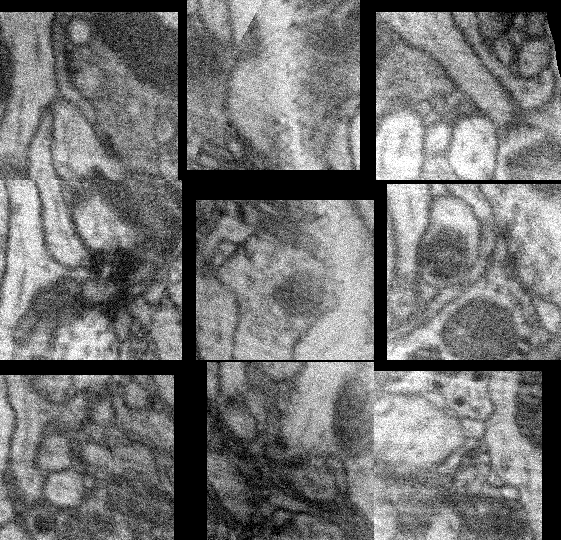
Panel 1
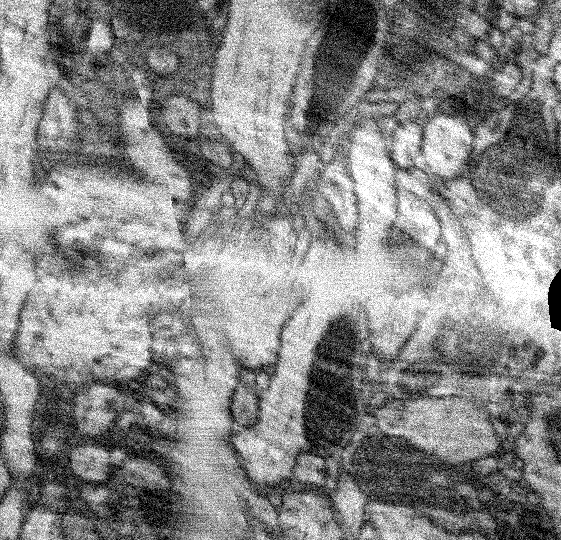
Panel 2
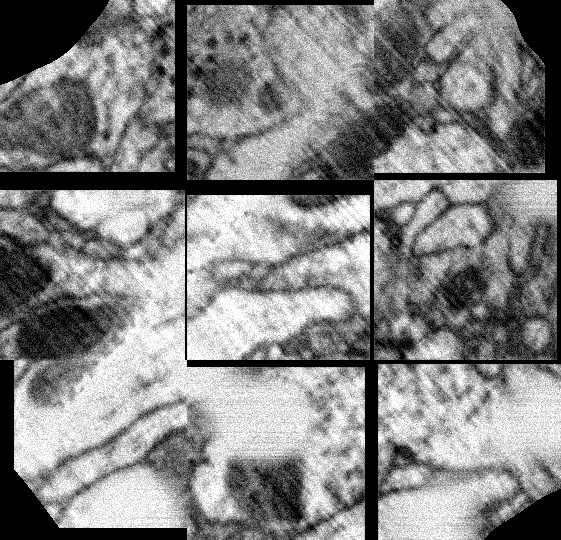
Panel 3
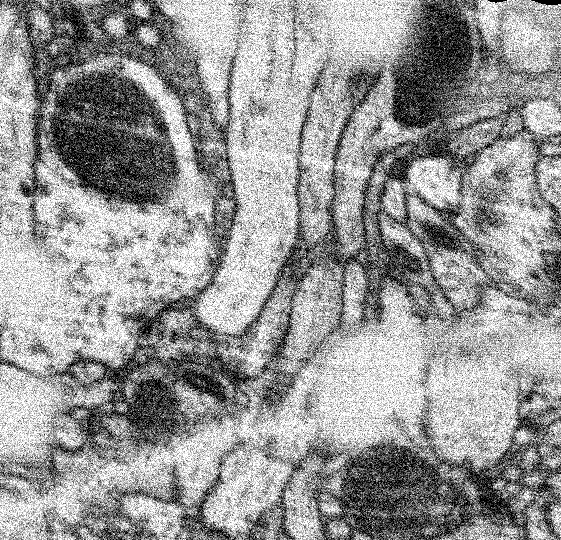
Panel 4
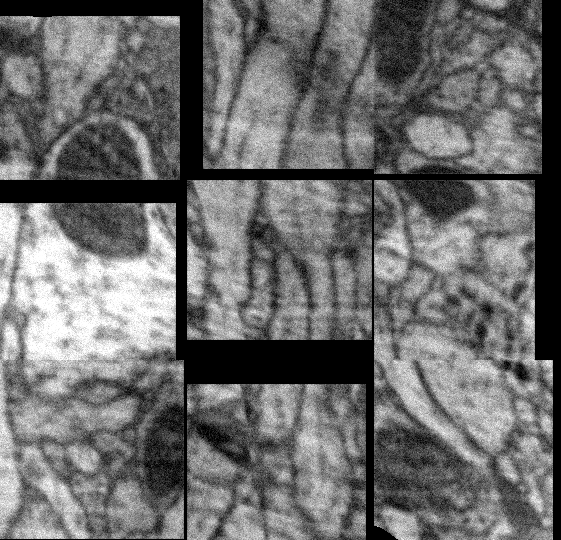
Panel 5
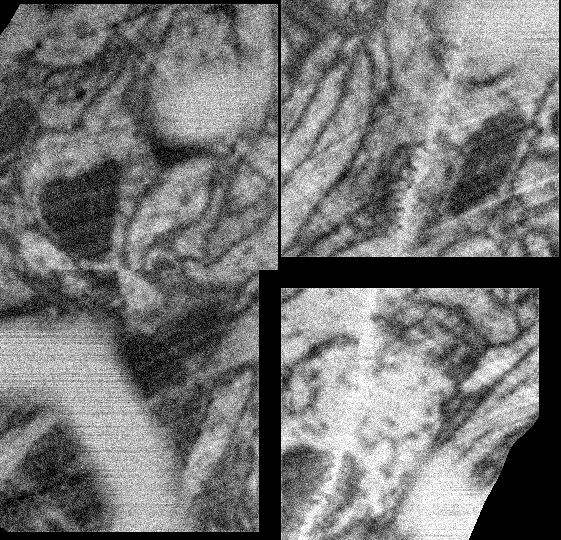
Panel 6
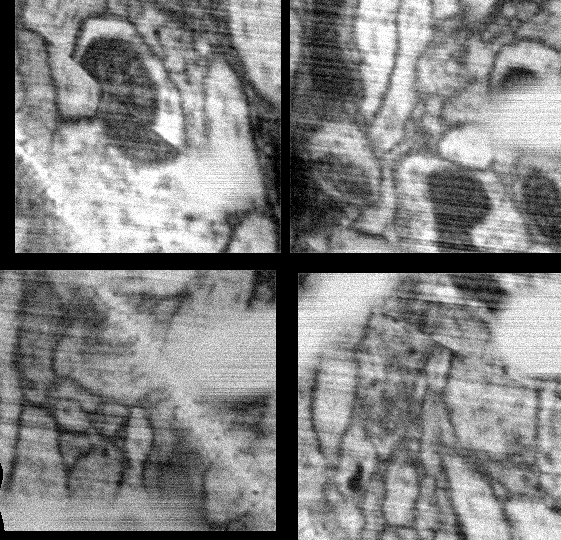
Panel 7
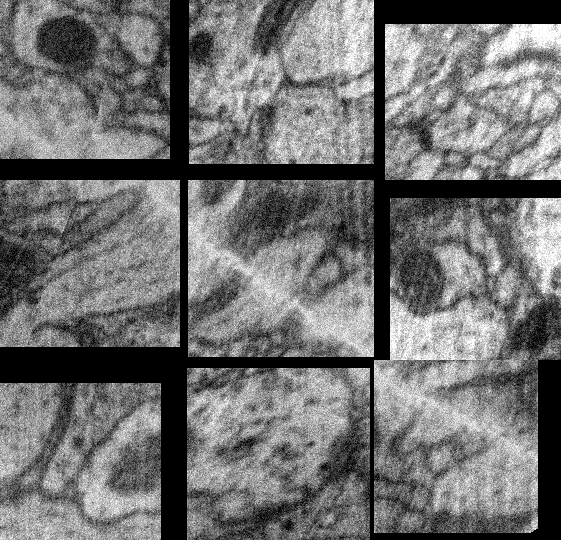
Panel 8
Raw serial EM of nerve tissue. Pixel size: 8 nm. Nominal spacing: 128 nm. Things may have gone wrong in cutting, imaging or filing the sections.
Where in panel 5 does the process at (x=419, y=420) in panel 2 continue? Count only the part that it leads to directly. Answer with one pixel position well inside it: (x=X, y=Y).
(x=460, y=370)

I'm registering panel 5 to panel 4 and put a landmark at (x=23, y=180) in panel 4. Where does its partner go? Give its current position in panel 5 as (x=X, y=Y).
(x=13, y=241)

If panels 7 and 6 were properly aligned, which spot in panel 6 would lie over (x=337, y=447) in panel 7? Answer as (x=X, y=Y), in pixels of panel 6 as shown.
(x=352, y=102)

